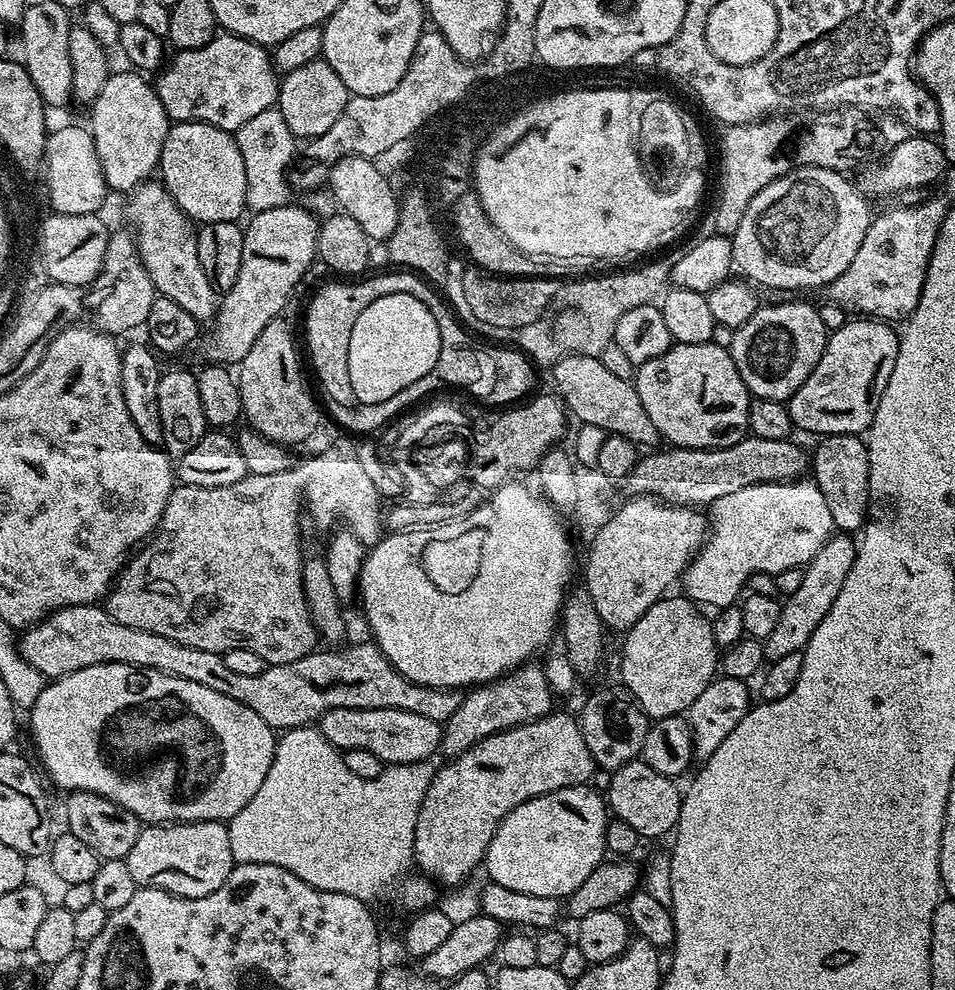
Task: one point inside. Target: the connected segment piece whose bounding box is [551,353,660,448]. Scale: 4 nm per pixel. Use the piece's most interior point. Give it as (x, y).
(593, 394)

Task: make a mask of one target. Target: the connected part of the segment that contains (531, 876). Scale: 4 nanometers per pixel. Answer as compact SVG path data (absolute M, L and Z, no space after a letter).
M579 784L522 802L522 806L496 827L486 857L487 879L498 886L506 886L506 890L518 890L522 894L567 898L582 886L582 882L586 882L586 878L590 878L597 866L605 863L604 835L609 821L610 809L605 797L592 786Z

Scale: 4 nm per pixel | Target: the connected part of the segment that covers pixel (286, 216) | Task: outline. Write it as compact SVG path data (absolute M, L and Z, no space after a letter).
M289 202L255 213L249 224L243 225L244 245L242 246L242 266L238 266L238 278L230 290L223 293L218 300L218 311L211 325L212 333L208 336L208 360L225 366L239 365L240 361L250 354L250 346L258 342L258 334L266 330L271 320L277 319L283 313L288 300L293 299L296 283L303 278L317 259L316 239L320 233L317 217L312 217L304 208L295 208L295 203Z

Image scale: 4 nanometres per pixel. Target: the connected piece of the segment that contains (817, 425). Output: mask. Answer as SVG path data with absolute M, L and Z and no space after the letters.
M852 318L840 328L831 329L826 346L822 350L822 358L818 358L806 382L802 382L802 386L786 402L793 425L799 431L801 428L804 432L813 432L816 438L838 434L860 436L867 433L878 410L882 390L886 390L886 382L890 382L890 370L894 370L894 362L898 362L900 338L897 329L892 328L895 327L891 323L875 318Z

